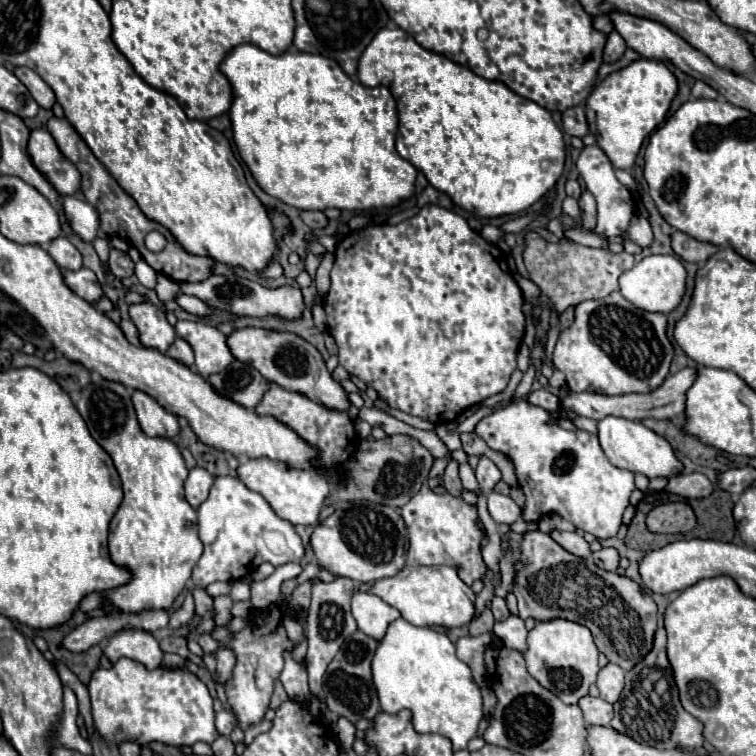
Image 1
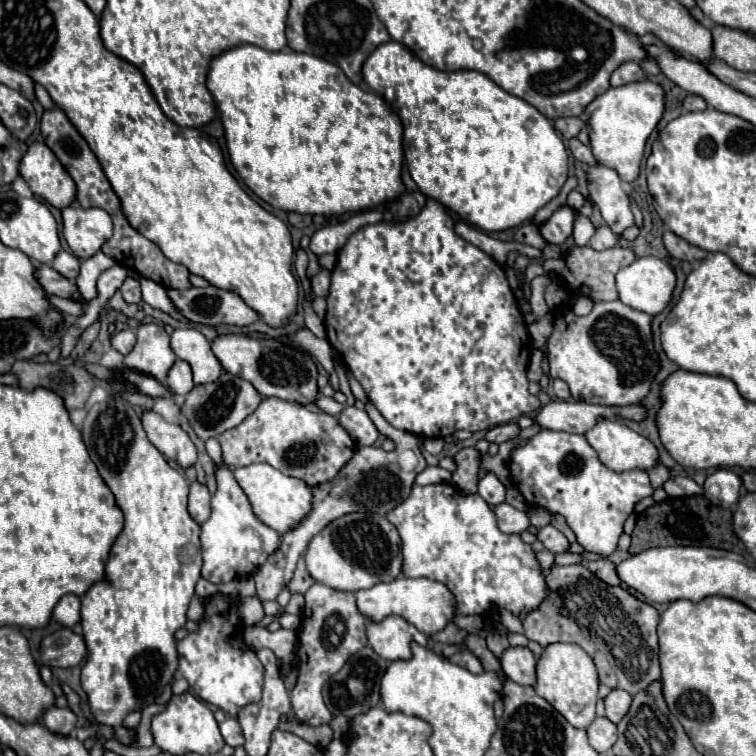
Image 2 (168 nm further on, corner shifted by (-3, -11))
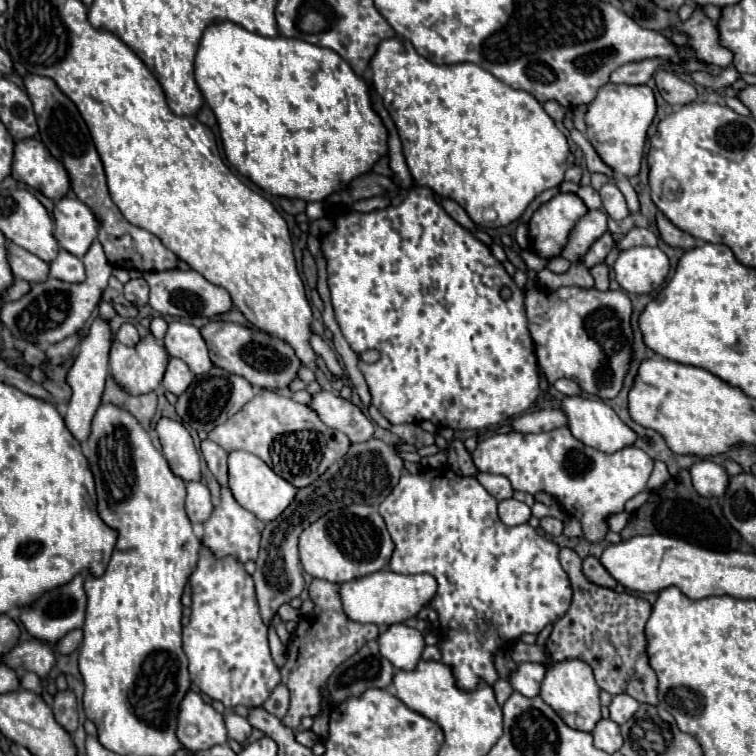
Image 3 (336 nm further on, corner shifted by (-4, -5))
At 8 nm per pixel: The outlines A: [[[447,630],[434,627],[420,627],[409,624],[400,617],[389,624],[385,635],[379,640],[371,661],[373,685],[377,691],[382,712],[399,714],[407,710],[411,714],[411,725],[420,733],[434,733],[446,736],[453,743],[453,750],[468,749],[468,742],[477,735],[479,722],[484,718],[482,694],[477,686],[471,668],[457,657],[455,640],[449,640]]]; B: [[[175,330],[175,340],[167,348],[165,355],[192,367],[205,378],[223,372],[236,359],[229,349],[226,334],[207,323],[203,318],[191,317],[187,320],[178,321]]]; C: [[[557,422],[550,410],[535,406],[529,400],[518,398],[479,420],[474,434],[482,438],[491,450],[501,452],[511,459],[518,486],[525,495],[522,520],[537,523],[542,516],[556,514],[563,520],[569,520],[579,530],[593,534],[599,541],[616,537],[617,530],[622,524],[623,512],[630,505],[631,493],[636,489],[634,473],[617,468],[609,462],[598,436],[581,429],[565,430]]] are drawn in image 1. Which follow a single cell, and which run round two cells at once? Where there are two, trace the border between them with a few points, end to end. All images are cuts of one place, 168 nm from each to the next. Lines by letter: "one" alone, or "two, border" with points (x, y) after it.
A: one
B: two, border (176, 335), (183, 338), (192, 349), (193, 367)
C: one

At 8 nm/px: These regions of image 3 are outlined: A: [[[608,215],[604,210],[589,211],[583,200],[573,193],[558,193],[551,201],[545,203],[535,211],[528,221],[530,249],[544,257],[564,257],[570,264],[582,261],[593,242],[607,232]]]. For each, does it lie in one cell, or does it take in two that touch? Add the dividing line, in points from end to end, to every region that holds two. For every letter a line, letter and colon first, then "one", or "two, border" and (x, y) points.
A: two, border (588, 210), (572, 226), (565, 244), (559, 252), (560, 255)

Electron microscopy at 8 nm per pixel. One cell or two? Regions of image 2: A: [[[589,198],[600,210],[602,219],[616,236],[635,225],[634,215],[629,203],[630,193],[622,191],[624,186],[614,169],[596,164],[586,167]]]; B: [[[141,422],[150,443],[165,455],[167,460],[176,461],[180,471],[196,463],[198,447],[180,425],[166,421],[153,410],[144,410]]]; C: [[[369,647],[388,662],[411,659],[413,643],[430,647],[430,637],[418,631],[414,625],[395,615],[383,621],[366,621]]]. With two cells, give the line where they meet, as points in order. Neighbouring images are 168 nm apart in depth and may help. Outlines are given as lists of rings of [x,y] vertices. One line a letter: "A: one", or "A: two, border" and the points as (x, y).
A: one
B: one
C: one

